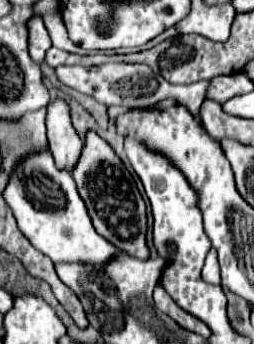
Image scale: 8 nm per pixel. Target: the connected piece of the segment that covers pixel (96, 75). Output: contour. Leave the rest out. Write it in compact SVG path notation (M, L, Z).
M105 63L97 67L57 67L55 69L57 79L83 95L93 97L95 101L103 105L123 105L123 107L151 107L163 99L177 99L185 105L195 117L201 121L199 107L207 95L209 79L193 83L193 85L171 85L161 75L155 75L147 65L129 65L129 63Z

